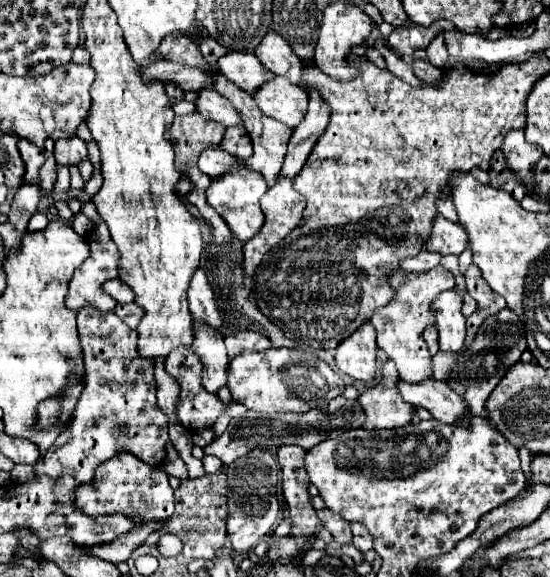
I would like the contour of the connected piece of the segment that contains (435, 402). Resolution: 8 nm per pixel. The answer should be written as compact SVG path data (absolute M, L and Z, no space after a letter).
M430 379L420 385L410 385L400 381L398 391L408 403L428 409L434 415L434 419L442 423L464 425L462 419L472 417L472 411L470 407L466 407L466 401L462 399L462 395L458 395L446 383Z

